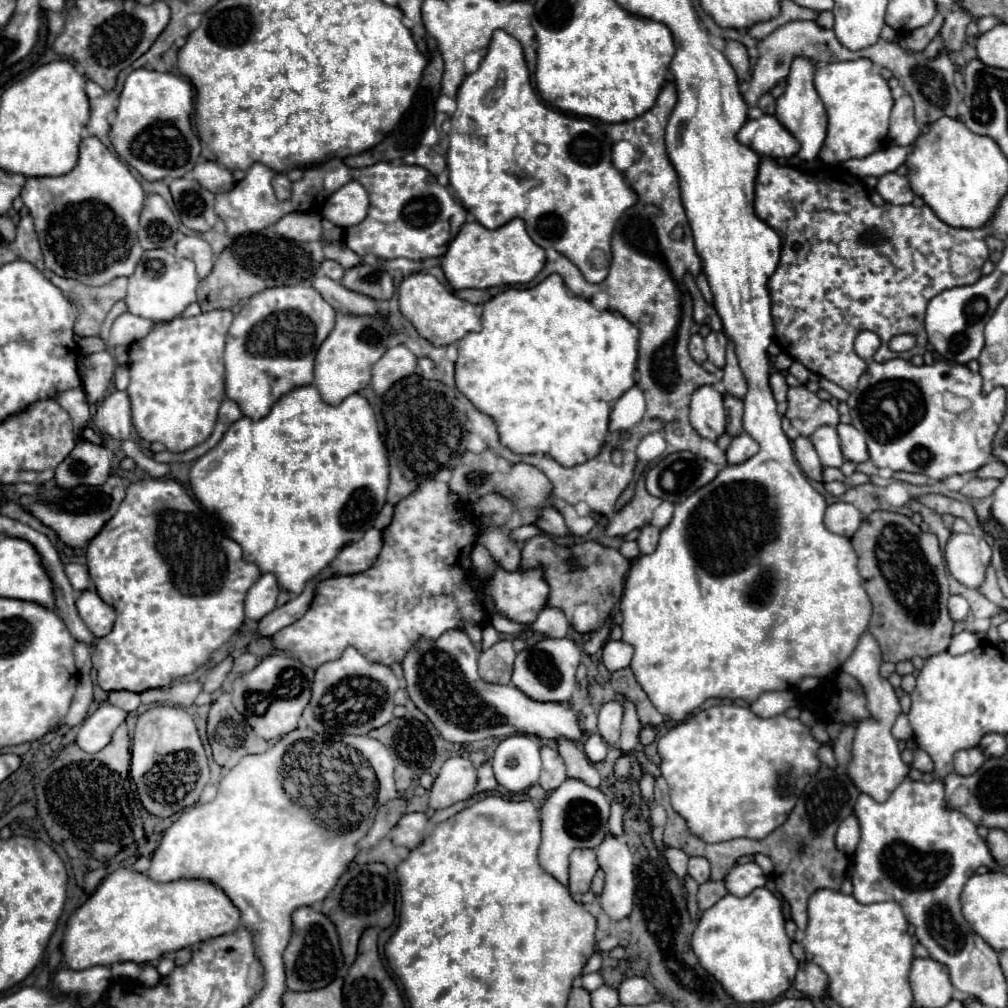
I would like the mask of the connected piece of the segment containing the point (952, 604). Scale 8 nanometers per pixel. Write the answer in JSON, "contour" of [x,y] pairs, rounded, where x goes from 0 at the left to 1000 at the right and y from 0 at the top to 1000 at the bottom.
{"contour":[[[942,591],[942,595],[940,595],[940,605],[942,605],[942,613],[944,613],[946,617],[952,617],[952,615],[956,615],[956,613],[960,611],[962,601],[960,601],[960,597],[958,597],[954,591]]]}

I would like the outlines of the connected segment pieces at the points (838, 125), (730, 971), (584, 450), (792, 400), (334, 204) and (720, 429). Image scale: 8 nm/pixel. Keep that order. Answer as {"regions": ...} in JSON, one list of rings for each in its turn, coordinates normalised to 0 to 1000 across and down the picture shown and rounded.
{"regions":[[[[861,58],[813,63],[808,85],[821,111],[821,133],[812,153],[815,161],[833,163],[843,157],[859,157],[881,143],[881,119],[887,97],[881,81]]],[[[750,881],[738,891],[720,887],[706,901],[698,903],[687,927],[687,942],[696,960],[716,976],[720,986],[738,996],[770,992],[786,978],[792,962],[778,923],[774,893],[762,881]]],[[[554,272],[544,274],[542,278],[538,278],[534,284],[530,286],[504,286],[500,290],[496,290],[494,294],[490,294],[488,298],[484,298],[480,302],[480,310],[478,310],[478,327],[476,329],[466,329],[462,331],[456,339],[454,339],[454,357],[452,357],[452,379],[454,379],[454,387],[478,409],[484,411],[492,425],[494,425],[494,433],[496,438],[508,446],[510,450],[544,450],[548,452],[554,460],[558,462],[569,462],[569,460],[577,460],[587,456],[589,452],[593,452],[599,437],[601,437],[601,429],[603,429],[603,415],[605,415],[605,407],[609,405],[611,397],[629,383],[629,367],[631,367],[631,349],[633,349],[633,325],[623,319],[617,312],[613,310],[605,310],[605,308],[591,308],[587,304],[585,298],[567,292],[562,282],[558,280],[558,276]]],[[[800,383],[784,385],[782,387],[782,409],[780,415],[790,425],[794,433],[804,433],[812,423],[831,423],[831,407],[823,401],[813,397],[808,389]]],[[[349,179],[333,188],[319,208],[319,214],[337,226],[357,222],[365,210],[365,192],[357,181]]],[[[696,383],[687,391],[685,421],[694,433],[702,437],[710,437],[714,431],[718,431],[720,409],[716,401],[716,391],[710,385]]]]}

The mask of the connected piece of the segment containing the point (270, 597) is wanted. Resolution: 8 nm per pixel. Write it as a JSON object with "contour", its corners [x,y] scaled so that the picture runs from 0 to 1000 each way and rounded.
{"contour":[[[260,569],[258,575],[246,585],[244,589],[244,613],[246,615],[258,615],[266,607],[274,603],[278,581],[272,569]]]}

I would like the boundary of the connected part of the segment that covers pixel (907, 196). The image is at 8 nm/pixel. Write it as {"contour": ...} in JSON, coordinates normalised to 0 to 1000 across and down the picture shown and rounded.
{"contour":[[[881,171],[881,173],[873,175],[869,188],[883,202],[903,202],[907,196],[907,190],[903,187],[901,177],[893,175],[889,171]]]}

